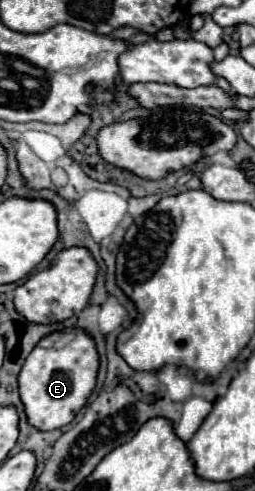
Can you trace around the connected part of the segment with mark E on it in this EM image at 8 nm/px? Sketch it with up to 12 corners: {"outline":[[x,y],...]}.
{"outline":[[83,328],[45,336],[19,372],[27,420],[69,424],[99,370]]}

